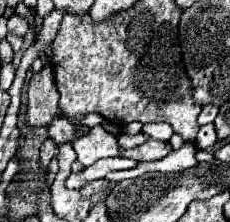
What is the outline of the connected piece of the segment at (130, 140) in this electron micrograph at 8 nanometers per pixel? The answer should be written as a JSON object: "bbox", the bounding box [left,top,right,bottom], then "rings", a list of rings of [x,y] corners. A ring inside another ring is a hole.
{"bbox":[118,133,150,149],"rings":[[[138,133],[138,135],[122,135],[122,137],[118,137],[118,145],[130,149],[130,147],[142,145],[146,139],[150,139],[146,133]]]}

